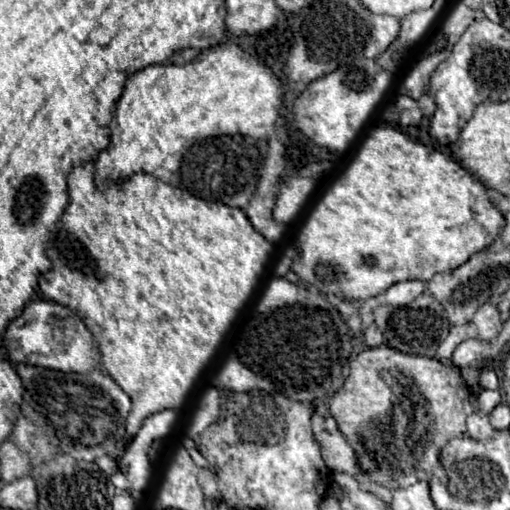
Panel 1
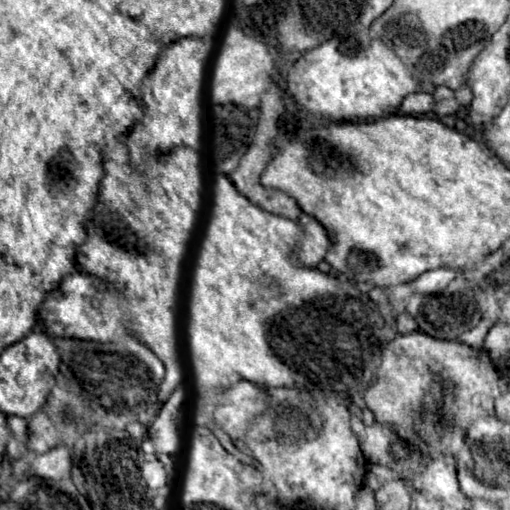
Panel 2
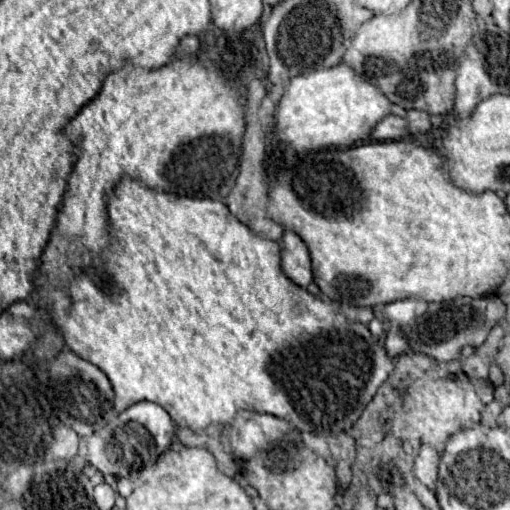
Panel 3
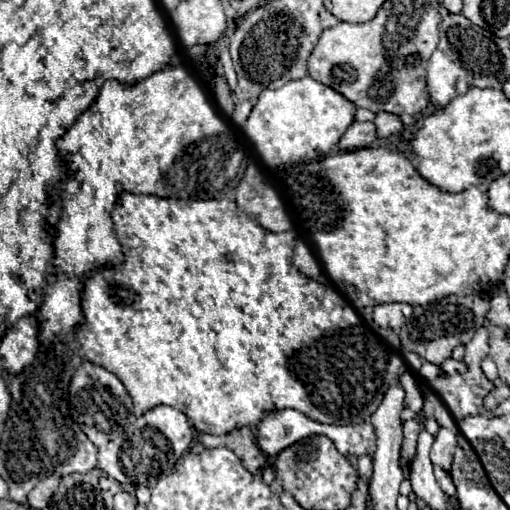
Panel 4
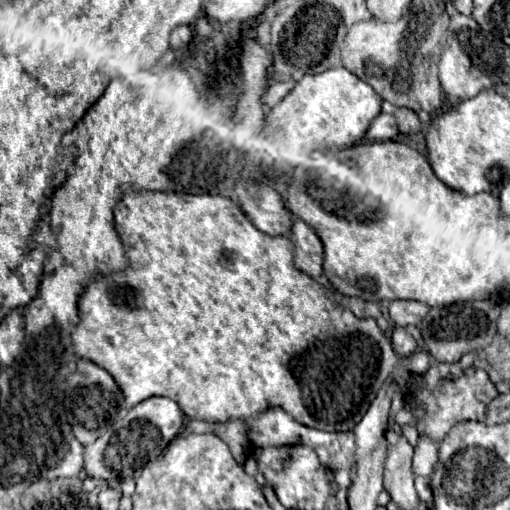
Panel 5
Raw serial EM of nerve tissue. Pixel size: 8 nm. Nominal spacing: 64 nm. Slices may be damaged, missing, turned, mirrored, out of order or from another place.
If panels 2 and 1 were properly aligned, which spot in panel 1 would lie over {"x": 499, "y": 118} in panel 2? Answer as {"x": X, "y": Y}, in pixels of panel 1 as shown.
{"x": 463, "y": 130}

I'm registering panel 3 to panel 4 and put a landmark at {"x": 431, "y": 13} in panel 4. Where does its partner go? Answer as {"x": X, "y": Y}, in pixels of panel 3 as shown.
{"x": 460, "y": 16}

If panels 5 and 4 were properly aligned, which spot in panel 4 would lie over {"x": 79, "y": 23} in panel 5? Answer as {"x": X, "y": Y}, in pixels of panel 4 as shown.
{"x": 78, "y": 33}

